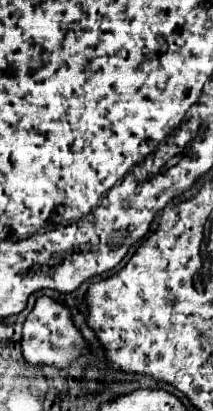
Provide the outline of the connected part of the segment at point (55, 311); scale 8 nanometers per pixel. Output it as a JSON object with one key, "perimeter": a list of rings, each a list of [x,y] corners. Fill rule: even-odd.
{"perimeter":[[[40,296],[24,322],[22,352],[30,364],[54,364],[58,368],[68,368],[74,358],[86,352],[86,342],[82,340],[80,330],[74,326],[68,308],[54,302],[48,296]]]}

